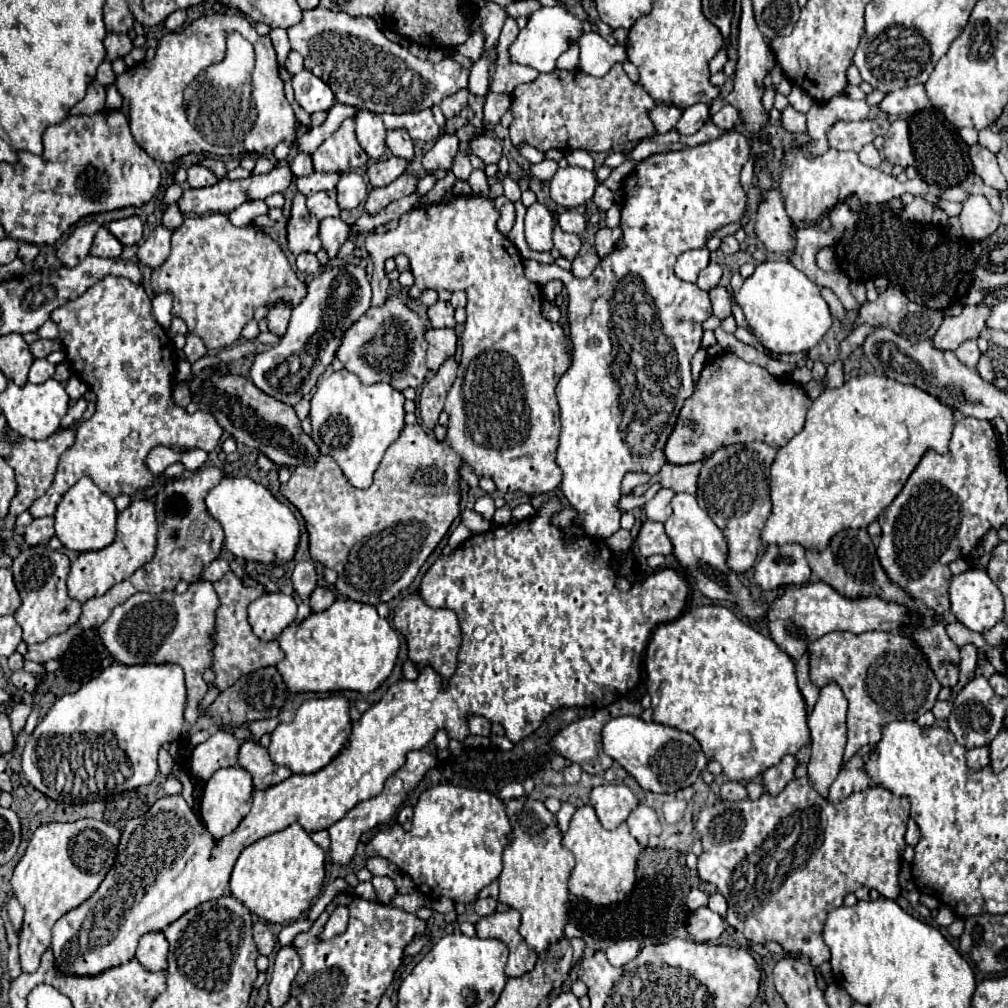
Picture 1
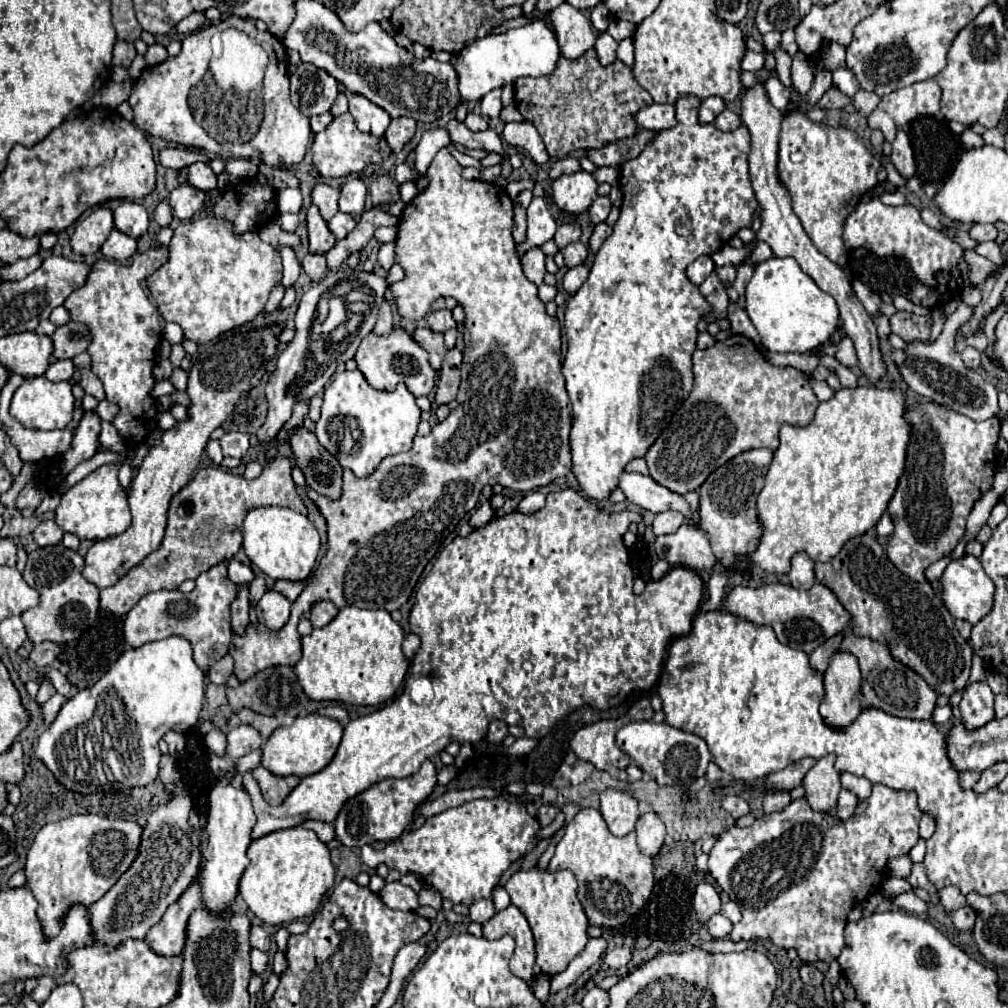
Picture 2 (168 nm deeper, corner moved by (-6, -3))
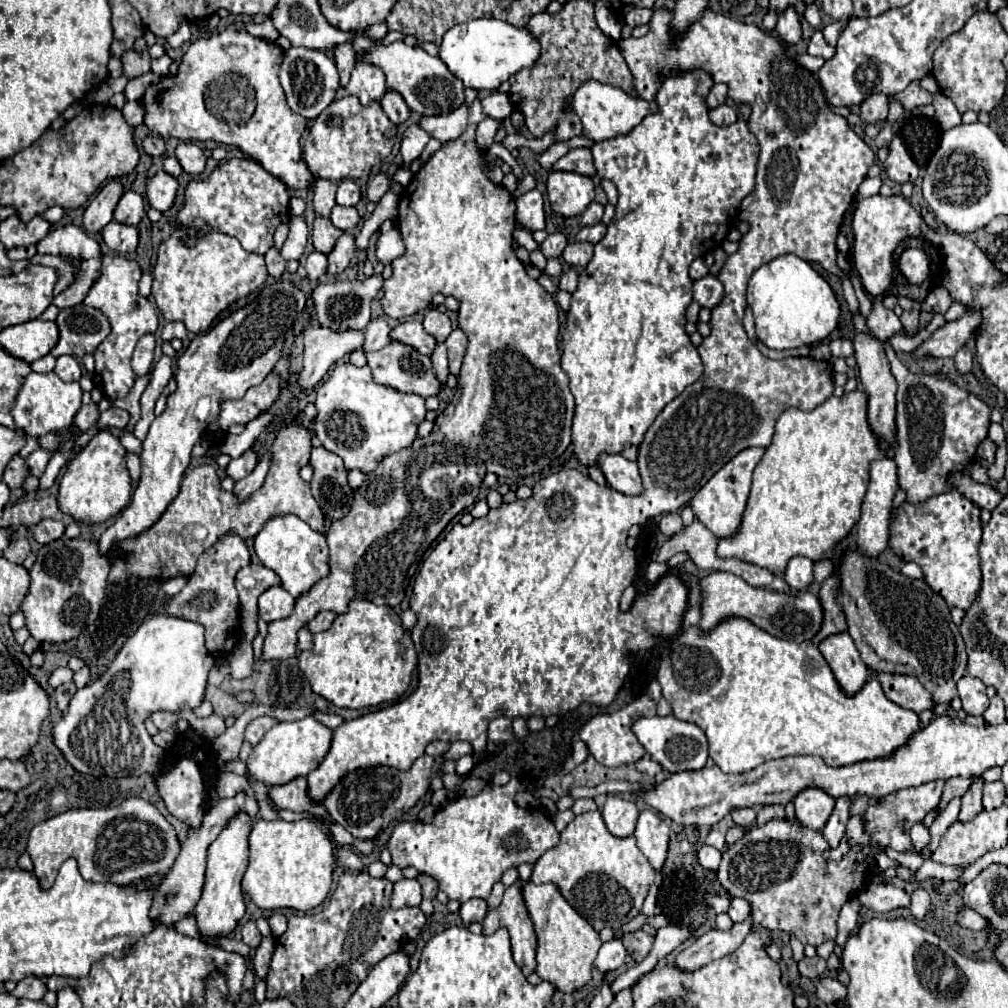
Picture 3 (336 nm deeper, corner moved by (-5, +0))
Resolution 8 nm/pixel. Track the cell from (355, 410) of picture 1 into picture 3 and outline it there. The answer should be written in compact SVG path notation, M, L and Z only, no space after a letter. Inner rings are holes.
M349 362L337 364L329 380L317 390L317 424L315 434L329 452L343 458L347 470L371 472L377 464L407 446L417 438L417 426L425 420L425 400L417 394L405 394L389 386L375 384L369 366L357 368ZM347 412L357 414L363 430L343 430L343 416Z

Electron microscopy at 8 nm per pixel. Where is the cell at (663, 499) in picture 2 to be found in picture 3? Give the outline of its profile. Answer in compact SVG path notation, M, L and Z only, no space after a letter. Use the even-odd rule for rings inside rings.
M601 454L597 466L601 468L607 484L623 494L641 494L641 476L637 462L623 458L621 454Z

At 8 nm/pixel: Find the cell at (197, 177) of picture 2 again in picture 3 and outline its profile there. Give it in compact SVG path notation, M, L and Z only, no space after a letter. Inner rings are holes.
M179 142L179 146L175 148L175 158L183 166L183 170L193 176L201 174L205 168L205 162L207 162L203 150L193 142Z

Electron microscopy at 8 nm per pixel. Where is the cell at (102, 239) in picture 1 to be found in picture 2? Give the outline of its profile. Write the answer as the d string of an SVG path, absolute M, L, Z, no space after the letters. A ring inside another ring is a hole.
M112 229L112 233L106 237L102 249L100 249L104 259L110 261L126 261L136 253L136 239L120 233L118 229Z

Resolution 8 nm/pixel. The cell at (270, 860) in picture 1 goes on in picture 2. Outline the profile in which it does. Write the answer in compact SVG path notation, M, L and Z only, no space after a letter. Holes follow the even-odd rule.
M292 827L268 833L248 847L248 867L240 877L238 893L248 909L268 925L288 925L296 919L312 915L326 891L334 885L334 865L328 847L314 831Z

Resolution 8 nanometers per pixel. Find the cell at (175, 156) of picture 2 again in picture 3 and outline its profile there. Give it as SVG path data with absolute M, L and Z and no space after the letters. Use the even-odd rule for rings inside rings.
M157 134L145 136L143 142L141 142L141 148L143 148L149 156L165 156L165 144L163 144L163 138L157 136Z

